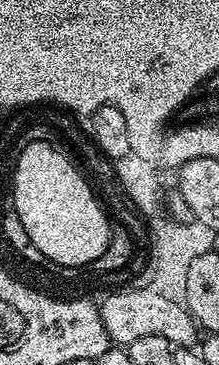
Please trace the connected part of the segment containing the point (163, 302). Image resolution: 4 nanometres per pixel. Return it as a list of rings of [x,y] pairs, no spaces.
[[[130,287],[120,289],[99,302],[102,315],[102,327],[106,327],[109,342],[126,347],[134,339],[143,339],[146,335],[162,335],[174,347],[192,347],[197,344],[198,326],[183,304],[165,296],[154,295],[146,289]]]

